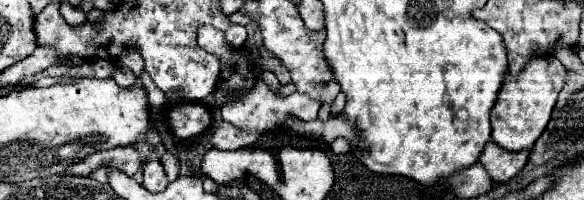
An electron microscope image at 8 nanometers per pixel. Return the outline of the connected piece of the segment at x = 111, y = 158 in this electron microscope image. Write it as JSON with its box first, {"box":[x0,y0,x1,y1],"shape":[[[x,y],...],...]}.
{"box":[68,148,142,176],"shape":[[[132,148],[132,150],[106,150],[106,152],[94,152],[88,158],[84,158],[82,162],[76,162],[68,168],[68,174],[72,176],[90,176],[90,172],[94,172],[100,166],[112,166],[118,168],[120,172],[134,176],[138,172],[138,168],[142,166],[142,154]]]}

